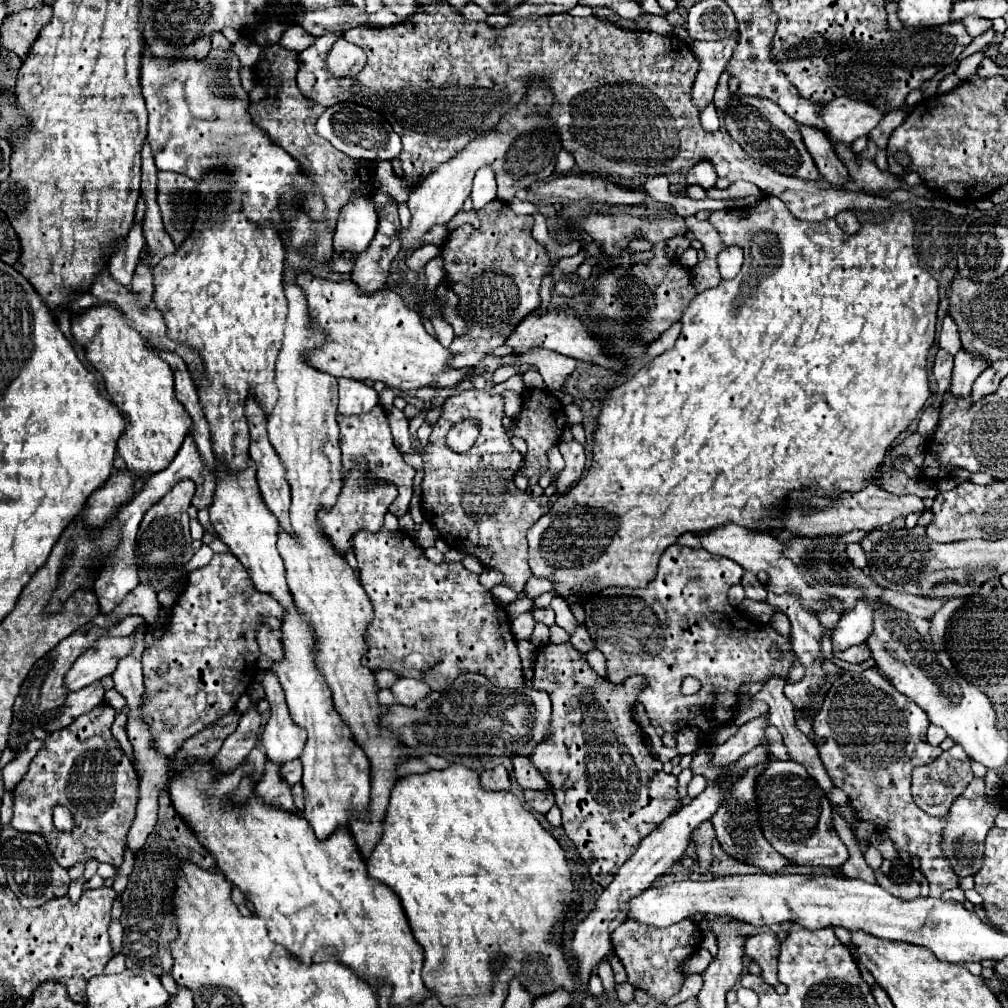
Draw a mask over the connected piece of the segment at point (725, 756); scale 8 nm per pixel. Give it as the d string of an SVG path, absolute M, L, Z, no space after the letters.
M762 715L762 717L756 717L752 721L748 721L746 725L742 725L726 743L722 743L714 757L712 757L712 763L714 765L728 765L728 763L734 763L736 759L740 759L740 755L746 755L748 751L752 751L752 747L756 747L756 743L764 743L766 733L764 729L768 727L768 715Z

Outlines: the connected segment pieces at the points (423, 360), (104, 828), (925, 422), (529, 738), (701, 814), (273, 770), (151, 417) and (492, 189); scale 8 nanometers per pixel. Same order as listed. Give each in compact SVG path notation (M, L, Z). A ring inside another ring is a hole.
M312 273L296 275L296 283L304 289L310 325L326 331L326 343L304 353L306 363L314 369L332 377L382 381L384 385L402 391L428 385L450 389L472 371L446 367L452 353L424 329L420 315L408 309L394 291L384 289L376 295L360 295L352 281L330 281Z
M98 705L92 711L80 715L74 719L68 727L48 733L44 739L44 747L38 751L38 755L32 759L28 773L22 777L22 781L16 785L14 793L14 817L12 827L16 831L24 833L38 833L48 839L48 849L52 851L54 859L60 863L60 867L70 869L76 863L86 863L88 859L96 859L100 863L110 863L114 869L118 869L124 861L124 847L126 847L126 835L134 821L136 813L136 791L138 791L138 779L136 771L126 757L126 753L114 745L114 737L110 733L110 727L114 723L114 709L110 705ZM64 805L70 809L76 825L72 831L58 831L52 823L52 807Z
M929 406L928 409L924 409L922 417L920 417L920 423L918 423L918 432L923 437L930 437L936 429L939 421L940 409L935 409L932 406Z
M476 673L460 675L438 699L436 707L420 711L416 707L392 705L390 713L382 717L382 727L402 733L404 745L416 753L454 757L478 757L478 755L528 755L534 745L544 741L550 725L550 697L544 691L522 687L518 691L504 691L492 687L488 679Z
M708 785L706 791L702 791L696 799L692 799L690 805L684 805L680 811L672 813L660 827L656 827L648 837L644 837L640 847L636 849L636 853L620 867L614 881L604 889L604 893L596 901L594 911L582 923L578 923L574 939L572 939L572 955L578 961L578 969L580 969L578 977L584 985L588 983L594 967L612 953L610 935L616 927L620 927L626 921L624 915L628 915L628 899L632 899L632 895L640 895L640 891L652 887L654 879L658 875L664 875L684 855L684 851L690 843L690 833L702 821L710 819L716 813L722 797L724 797L724 789L720 785Z
M266 759L264 779L260 779L260 783L256 785L256 793L266 803L296 813L292 793L290 793L290 785L284 783L284 779L280 779L280 767L276 767L276 763L272 763L270 759Z
M98 305L72 317L72 335L76 343L84 347L88 361L102 373L106 391L114 403L130 417L128 431L118 439L120 457L126 461L128 469L134 469L142 479L160 473L172 463L192 427L188 411L176 401L174 375L168 363L144 345L144 337L132 329L126 317L112 305Z
M482 167L474 177L474 189L472 189L472 205L474 209L486 207L490 201L496 199L496 179L494 171L490 167Z

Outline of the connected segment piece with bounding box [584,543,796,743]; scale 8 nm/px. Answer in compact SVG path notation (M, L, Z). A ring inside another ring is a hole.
M676 543L668 547L660 557L656 579L650 581L648 587L614 587L584 605L588 633L598 649L606 655L608 679L612 683L622 683L632 675L642 675L646 679L646 687L640 691L638 703L644 705L652 725L662 727L664 733L678 733L682 727L692 725L698 727L710 743L714 739L714 731L732 721L740 703L740 685L750 681L764 681L774 673L784 679L790 677L790 667L796 661L790 639L780 635L774 627L746 617L742 611L728 603L728 589L742 579L742 573L744 569L726 557L716 557L704 549L682 547ZM772 643L782 649L782 659L770 657L768 649ZM686 677L696 677L702 683L702 689L692 697L684 697L680 693L680 683Z

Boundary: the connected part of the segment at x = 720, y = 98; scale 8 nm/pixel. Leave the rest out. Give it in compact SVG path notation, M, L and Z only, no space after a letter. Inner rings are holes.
M722 73L722 77L720 77L720 85L718 85L718 89L716 89L716 95L714 95L714 105L718 107L718 109L726 109L728 107L728 103L730 103L730 91L728 91L728 79L730 79L730 75L728 73Z

